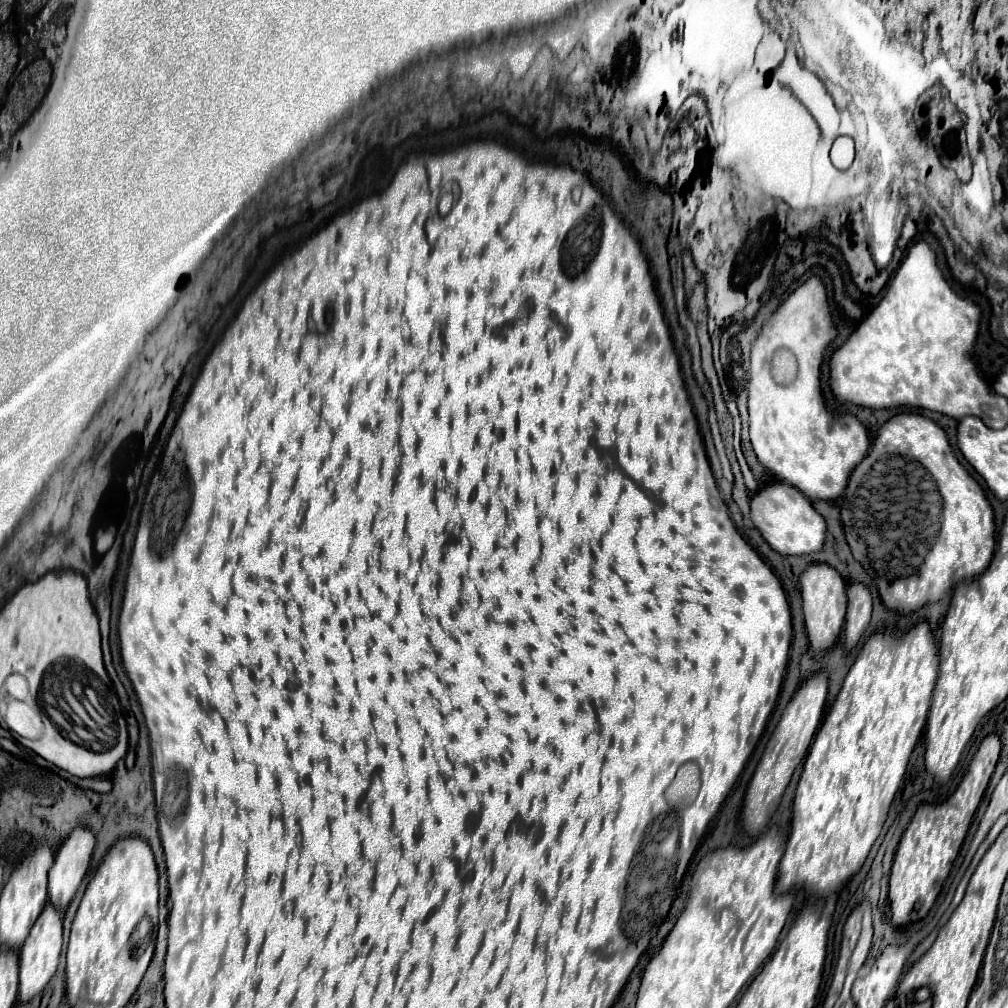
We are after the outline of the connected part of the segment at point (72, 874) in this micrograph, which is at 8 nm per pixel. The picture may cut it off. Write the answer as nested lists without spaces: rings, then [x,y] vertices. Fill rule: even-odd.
[[[76,827],[62,843],[48,877],[48,901],[58,911],[66,911],[74,899],[92,859],[94,833],[88,827]]]

